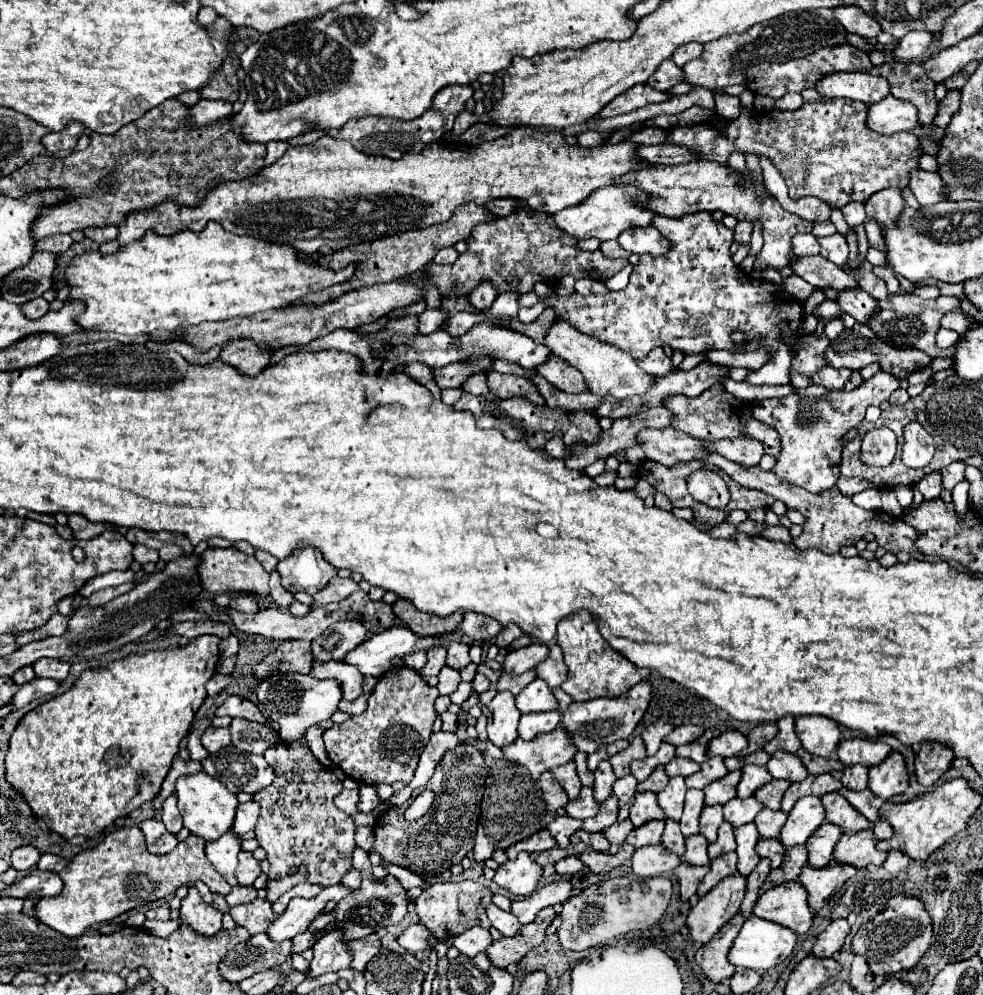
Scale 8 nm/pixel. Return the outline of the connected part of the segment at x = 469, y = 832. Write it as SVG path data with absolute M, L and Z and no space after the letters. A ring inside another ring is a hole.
M459 743L455 749L447 751L425 785L425 789L435 793L435 801L427 815L417 821L407 821L403 815L407 803L401 807L389 807L377 819L373 851L377 851L385 861L405 867L421 877L441 875L451 865L461 863L461 859L473 849L485 775L487 765L483 753L473 743Z

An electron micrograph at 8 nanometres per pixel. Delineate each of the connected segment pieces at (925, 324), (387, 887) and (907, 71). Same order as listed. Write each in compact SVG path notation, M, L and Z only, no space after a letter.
M891 295L891 299L881 301L879 307L881 311L873 319L869 319L869 325L887 343L895 347L917 347L931 357L951 357L955 353L955 351L939 349L937 345L933 345L933 335L939 331L939 321L945 313L961 309L959 297L937 297L935 301L925 301L915 295Z
M363 875L363 881L361 881L361 887L351 891L347 895L347 899L341 899L339 905L335 907L335 915L319 915L309 931L315 931L315 929L323 929L325 925L329 925L331 921L337 923L337 927L341 927L345 931L345 939L359 939L359 937L365 937L369 933L375 933L379 927L387 927L387 925L397 925L405 915L407 915L407 905L409 905L409 899L407 899L407 891L405 887L393 877L393 875L387 875L385 879L373 879L369 875Z
M883 63L879 67L881 77L891 83L893 97L913 103L919 109L919 123L931 127L937 115L937 99L935 99L935 83L925 75L921 65L917 63Z

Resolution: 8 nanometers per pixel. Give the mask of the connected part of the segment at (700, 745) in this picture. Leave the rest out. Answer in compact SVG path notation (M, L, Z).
M707 729L697 741L677 747L675 755L677 755L677 757L685 757L685 759L693 759L693 761L697 761L697 763L703 763L703 761L707 759L707 743L709 743L713 737L717 737L717 735L719 735L717 729Z

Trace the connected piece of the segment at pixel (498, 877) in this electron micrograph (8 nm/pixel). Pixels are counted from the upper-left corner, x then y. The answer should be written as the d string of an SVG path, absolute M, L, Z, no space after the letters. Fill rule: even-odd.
M519 853L515 861L503 863L497 871L493 881L499 887L505 887L513 895L527 897L535 891L539 879L543 875L543 867L533 859L531 853Z

